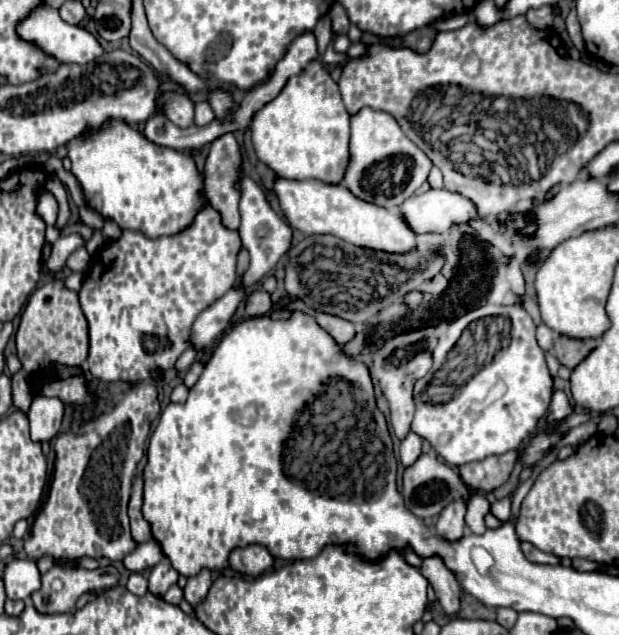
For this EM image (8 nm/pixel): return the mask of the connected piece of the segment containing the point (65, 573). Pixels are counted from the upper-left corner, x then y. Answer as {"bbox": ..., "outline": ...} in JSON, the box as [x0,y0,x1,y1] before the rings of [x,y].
{"bbox":[31,568,119,614],"outline":[[[51,568],[43,574],[43,586],[31,600],[33,606],[43,614],[71,612],[81,594],[93,590],[105,590],[117,584],[119,574],[113,568],[107,570],[85,570],[85,568]]]}

